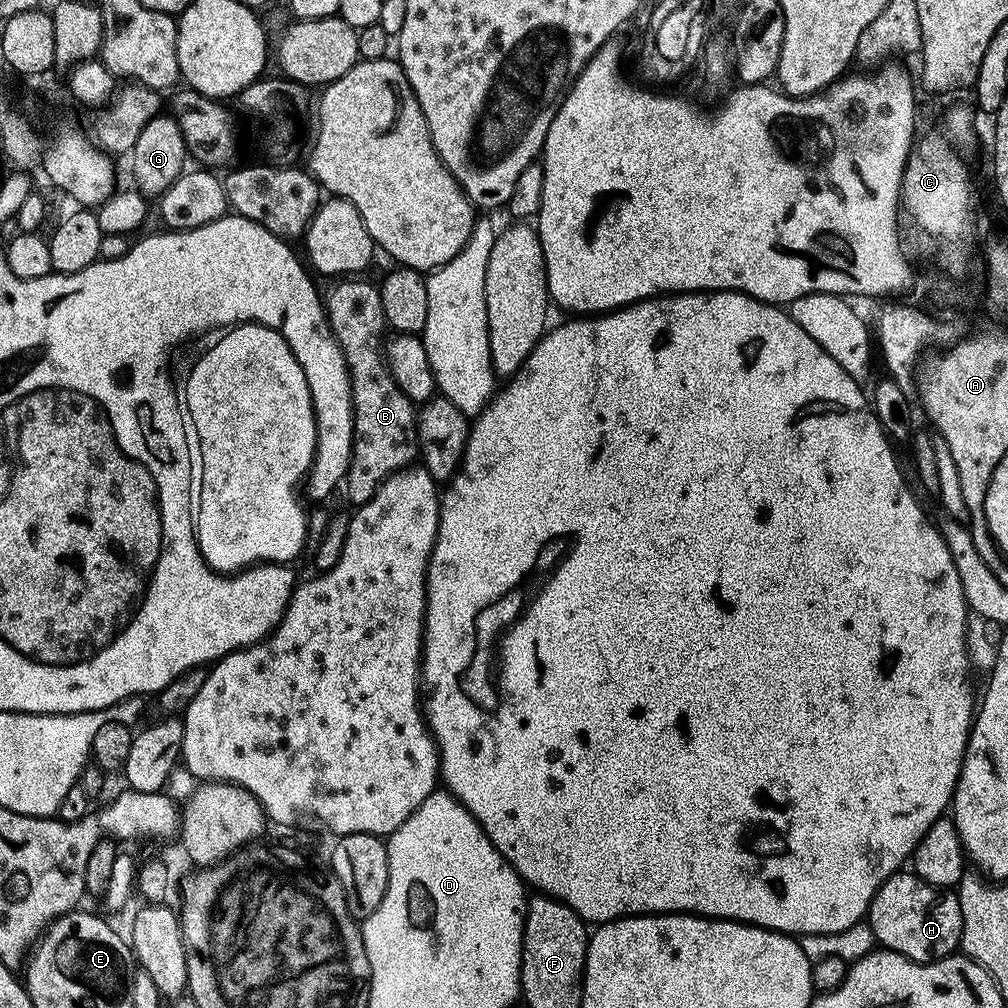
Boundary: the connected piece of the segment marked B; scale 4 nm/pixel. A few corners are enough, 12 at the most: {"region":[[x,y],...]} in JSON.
{"region":[[344,278],[328,324],[352,380],[353,505],[418,456],[388,369],[380,289]]}

